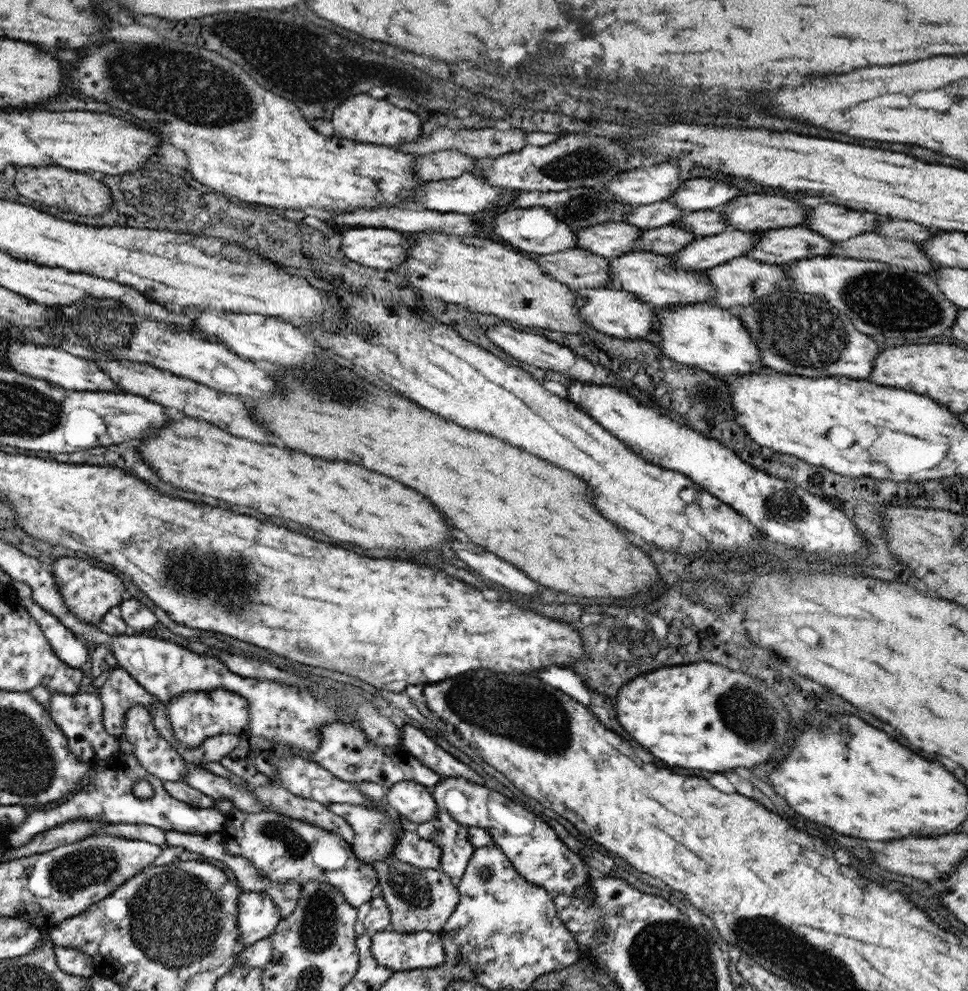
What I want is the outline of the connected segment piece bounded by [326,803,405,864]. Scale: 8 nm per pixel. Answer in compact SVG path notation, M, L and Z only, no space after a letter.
M352 804L326 805L332 813L346 819L356 838L352 844L358 860L372 864L384 858L394 857L394 844L398 844L404 825L398 817L390 817L386 811Z

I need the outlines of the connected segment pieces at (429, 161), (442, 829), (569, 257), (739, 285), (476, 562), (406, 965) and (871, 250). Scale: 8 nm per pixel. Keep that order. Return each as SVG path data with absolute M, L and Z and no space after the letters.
M447 150L418 155L414 159L414 174L418 174L418 180L428 181L458 178L464 172L476 165L476 158L466 156L458 150Z
M444 809L428 822L413 826L422 839L442 848L442 868L453 881L462 878L475 846L469 841L467 826L458 824Z
M578 247L552 254L526 254L554 280L577 289L610 286L610 260Z
M744 256L703 270L708 280L714 282L712 303L722 309L732 310L750 304L756 297L778 290L793 289L794 280L784 272L782 265L766 264Z
M456 530L454 536L456 536L456 540L452 544L452 550L456 552L456 556L460 560L464 560L468 566L472 566L474 570L478 570L482 576L490 578L492 582L496 582L508 590L516 590L520 594L534 596L536 592L540 592L538 584L532 578L528 578L522 570L518 570L510 562L504 562L502 558L488 552L486 548L472 544L470 538L466 538L462 534L462 530Z
M390 930L372 934L371 953L381 967L393 972L434 968L446 959L440 934L427 931L405 934Z
M875 231L836 241L836 245L830 249L829 256L883 262L917 273L929 273L939 268L934 260L924 256L918 243L886 238Z

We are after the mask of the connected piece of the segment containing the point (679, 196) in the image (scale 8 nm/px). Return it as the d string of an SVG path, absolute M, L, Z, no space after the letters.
M691 178L678 185L667 201L687 212L718 210L743 192L728 184L712 182L712 179Z

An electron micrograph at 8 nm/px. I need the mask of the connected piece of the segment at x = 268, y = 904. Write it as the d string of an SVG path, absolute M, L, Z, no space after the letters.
M242 891L238 914L238 927L241 930L241 934L238 936L239 950L241 951L256 945L259 941L271 938L281 920L280 908L268 894Z

